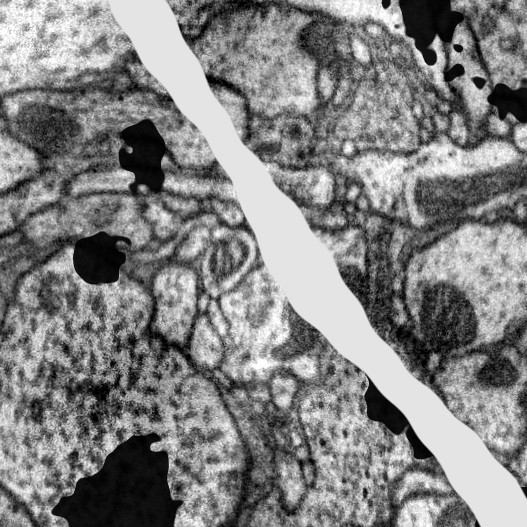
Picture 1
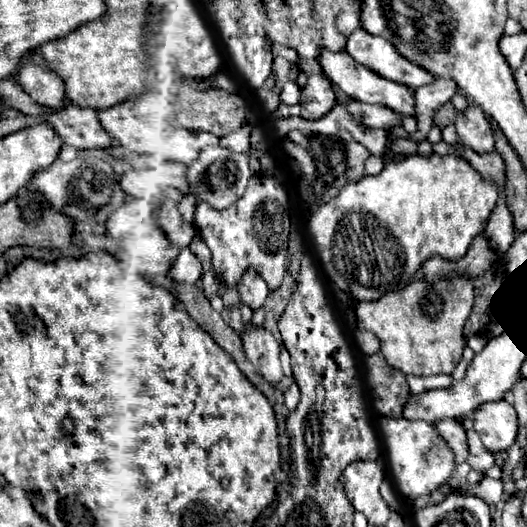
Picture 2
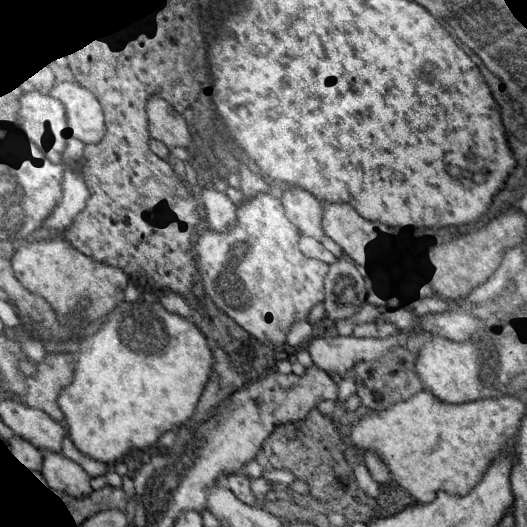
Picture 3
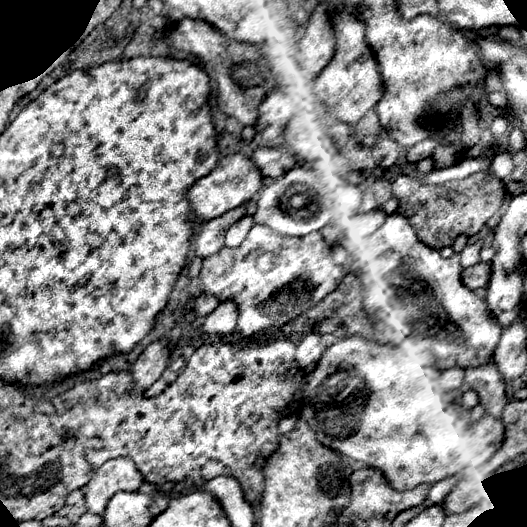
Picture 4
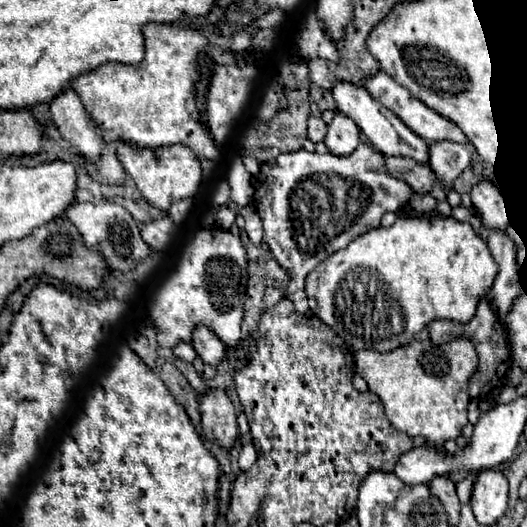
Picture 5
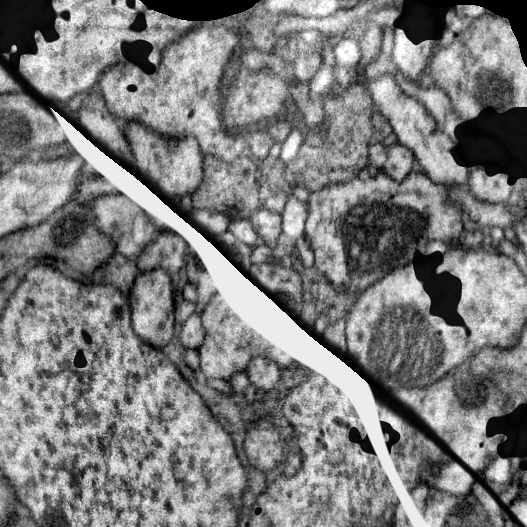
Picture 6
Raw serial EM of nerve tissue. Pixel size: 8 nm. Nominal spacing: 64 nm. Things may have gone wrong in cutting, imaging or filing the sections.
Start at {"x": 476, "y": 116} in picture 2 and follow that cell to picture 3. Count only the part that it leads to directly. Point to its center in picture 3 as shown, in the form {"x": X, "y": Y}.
{"x": 62, "y": 475}

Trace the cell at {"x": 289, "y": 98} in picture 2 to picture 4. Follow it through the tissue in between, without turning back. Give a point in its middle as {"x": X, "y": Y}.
{"x": 470, "y": 257}

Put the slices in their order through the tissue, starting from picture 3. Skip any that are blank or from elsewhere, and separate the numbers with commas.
3, 1, 4, 6, 5, 2

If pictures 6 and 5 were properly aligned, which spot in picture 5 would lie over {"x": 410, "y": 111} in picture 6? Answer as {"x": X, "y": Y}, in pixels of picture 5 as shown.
{"x": 346, "y": 85}

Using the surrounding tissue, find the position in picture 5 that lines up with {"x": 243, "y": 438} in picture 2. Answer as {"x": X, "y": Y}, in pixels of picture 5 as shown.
{"x": 189, "y": 491}

